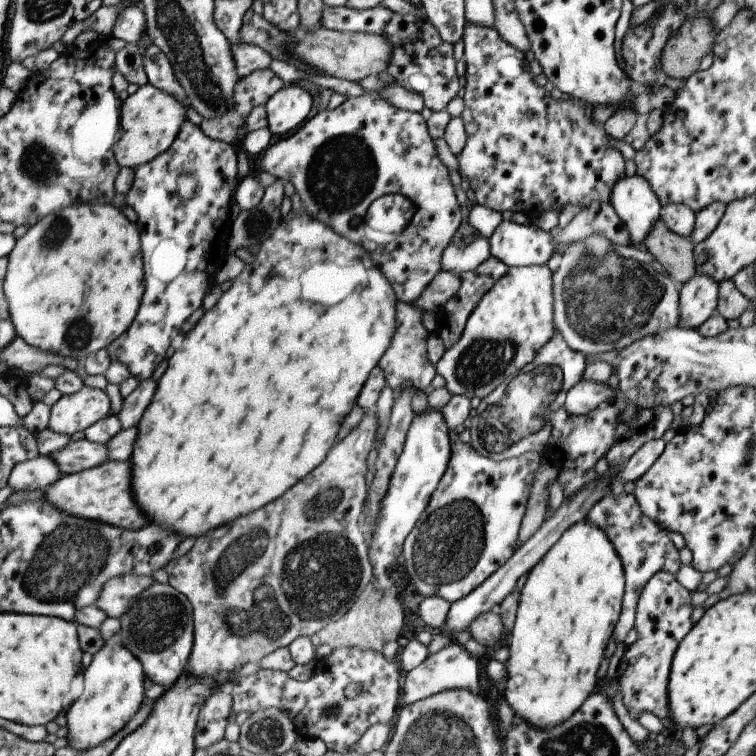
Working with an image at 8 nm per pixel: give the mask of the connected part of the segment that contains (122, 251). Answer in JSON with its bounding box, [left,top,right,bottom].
[2,203,144,361]

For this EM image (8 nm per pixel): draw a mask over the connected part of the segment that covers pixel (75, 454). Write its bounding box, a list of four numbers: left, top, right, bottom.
[47,439,107,475]

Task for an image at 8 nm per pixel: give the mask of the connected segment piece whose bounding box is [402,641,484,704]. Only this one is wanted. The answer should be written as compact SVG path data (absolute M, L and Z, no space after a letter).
M451 641L439 651L428 654L427 658L408 673L403 673L402 699L405 704L427 698L432 694L451 689L467 689L477 693L479 679L483 677L484 662L472 656L457 642Z

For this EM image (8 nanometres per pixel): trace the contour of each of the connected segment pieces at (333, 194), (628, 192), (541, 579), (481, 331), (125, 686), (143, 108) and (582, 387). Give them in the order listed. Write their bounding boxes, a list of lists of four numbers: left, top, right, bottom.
[[259,91,461,304],[608,174,662,247],[504,522,624,728],[434,265,554,399],[65,642,144,752],[111,82,186,169],[563,379,614,416]]

